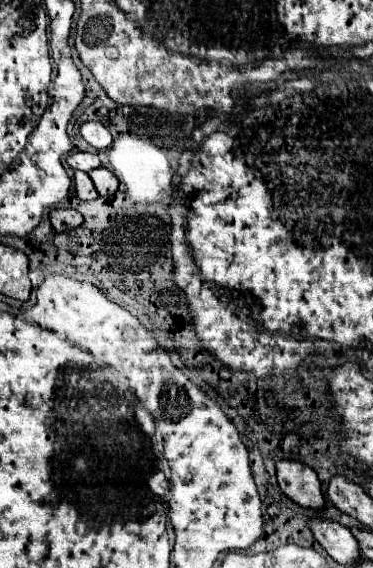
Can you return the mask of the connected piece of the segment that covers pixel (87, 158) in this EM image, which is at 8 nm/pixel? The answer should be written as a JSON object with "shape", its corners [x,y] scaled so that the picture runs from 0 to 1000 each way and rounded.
{"shape":[[[212,266],[201,273],[185,273],[180,276],[180,287],[185,287],[190,298],[212,298],[212,301],[228,301],[228,305],[271,294],[265,276],[249,273],[249,269],[228,269],[228,266]]]}

